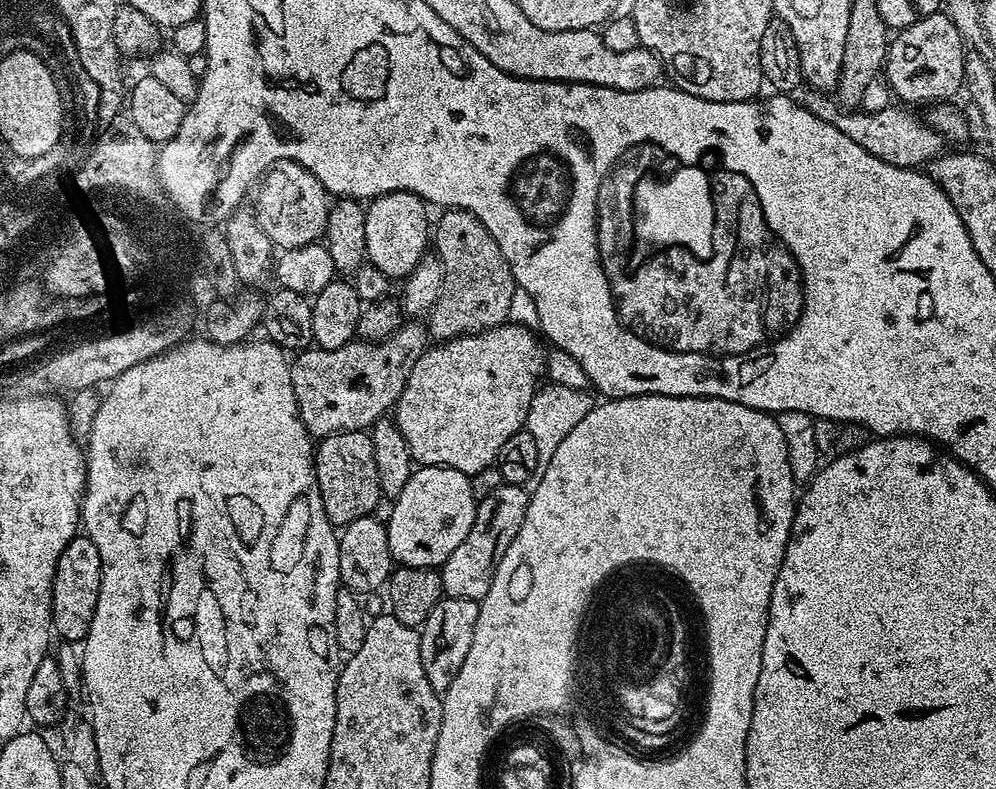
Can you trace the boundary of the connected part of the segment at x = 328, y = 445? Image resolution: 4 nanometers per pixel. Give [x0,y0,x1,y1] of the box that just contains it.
[314,431,382,526]

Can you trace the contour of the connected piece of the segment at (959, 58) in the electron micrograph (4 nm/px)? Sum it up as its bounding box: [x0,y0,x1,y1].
[884,12,964,104]

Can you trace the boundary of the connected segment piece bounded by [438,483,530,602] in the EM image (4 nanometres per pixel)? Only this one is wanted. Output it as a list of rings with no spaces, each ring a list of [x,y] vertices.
[[[504,483],[498,486],[498,490],[494,490],[494,494],[477,503],[470,534],[462,538],[462,543],[454,549],[454,554],[450,554],[450,558],[446,558],[446,562],[438,569],[445,597],[466,598],[477,602],[484,599],[486,590],[490,590],[490,582],[494,582],[502,554],[506,554],[510,542],[518,538],[518,530],[522,530],[522,518],[526,518],[529,495],[521,485]]]

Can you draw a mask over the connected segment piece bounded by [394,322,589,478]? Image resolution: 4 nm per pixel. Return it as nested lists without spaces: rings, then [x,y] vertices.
[[[505,322],[485,332],[459,336],[426,347],[414,362],[413,369],[406,378],[405,388],[394,407],[396,425],[402,438],[406,438],[406,446],[413,461],[429,468],[453,468],[471,478],[478,474],[478,470],[493,467],[498,458],[498,450],[502,450],[506,438],[514,438],[514,434],[518,434],[527,425],[530,402],[541,383],[540,375],[544,368],[548,371],[547,379],[551,383],[568,384],[571,388],[589,387],[582,366],[578,366],[570,354],[555,346],[549,347],[549,352],[544,353],[545,345],[542,340],[540,345],[539,339],[541,337],[533,329]]]

